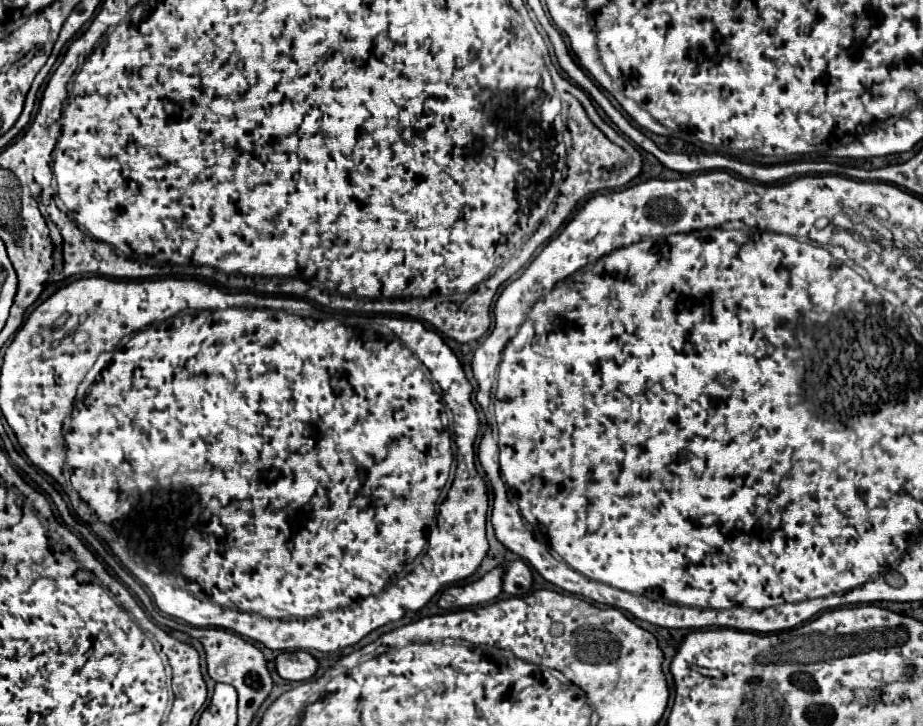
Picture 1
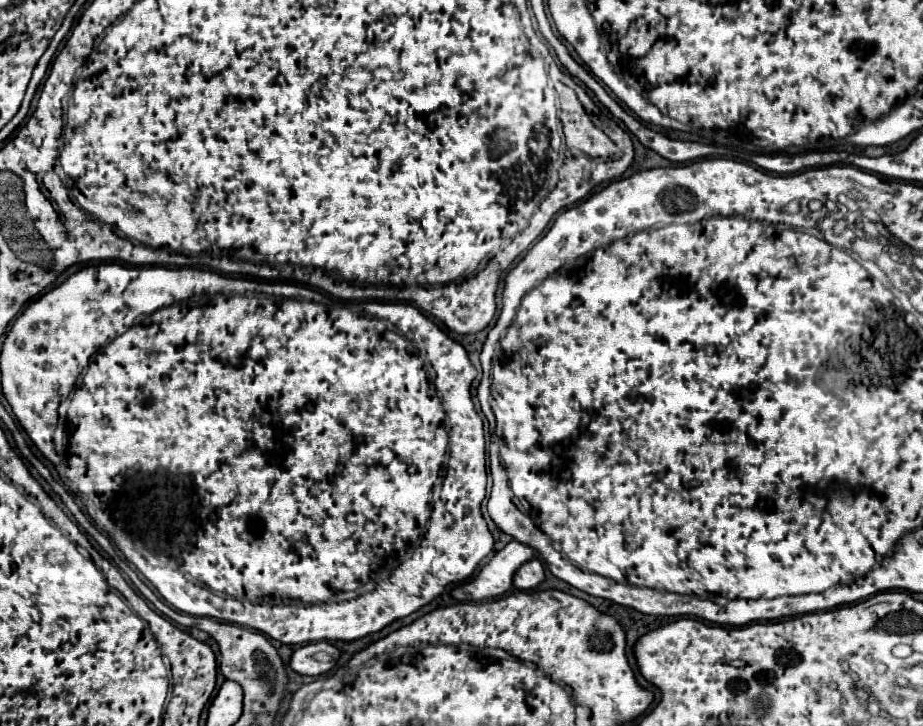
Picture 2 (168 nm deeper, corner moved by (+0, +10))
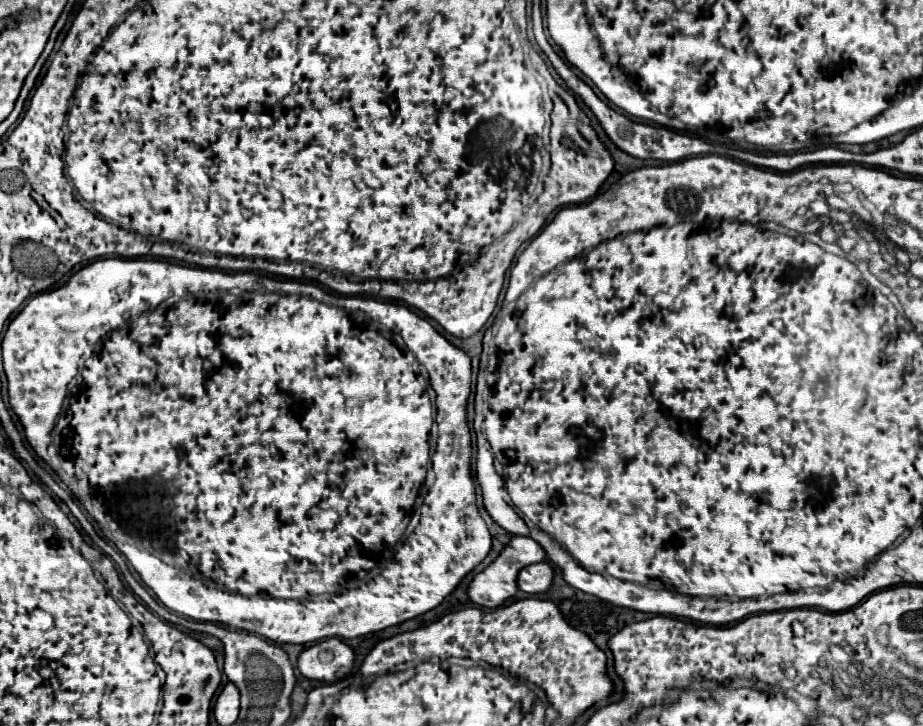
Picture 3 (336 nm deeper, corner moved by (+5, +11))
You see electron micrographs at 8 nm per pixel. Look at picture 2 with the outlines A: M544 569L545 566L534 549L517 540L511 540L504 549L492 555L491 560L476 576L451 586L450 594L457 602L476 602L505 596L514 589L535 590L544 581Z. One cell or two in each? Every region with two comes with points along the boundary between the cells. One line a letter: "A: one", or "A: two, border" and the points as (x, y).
A: two, border (537, 558), (533, 557), (526, 560), (513, 573), (512, 586), (514, 588)

